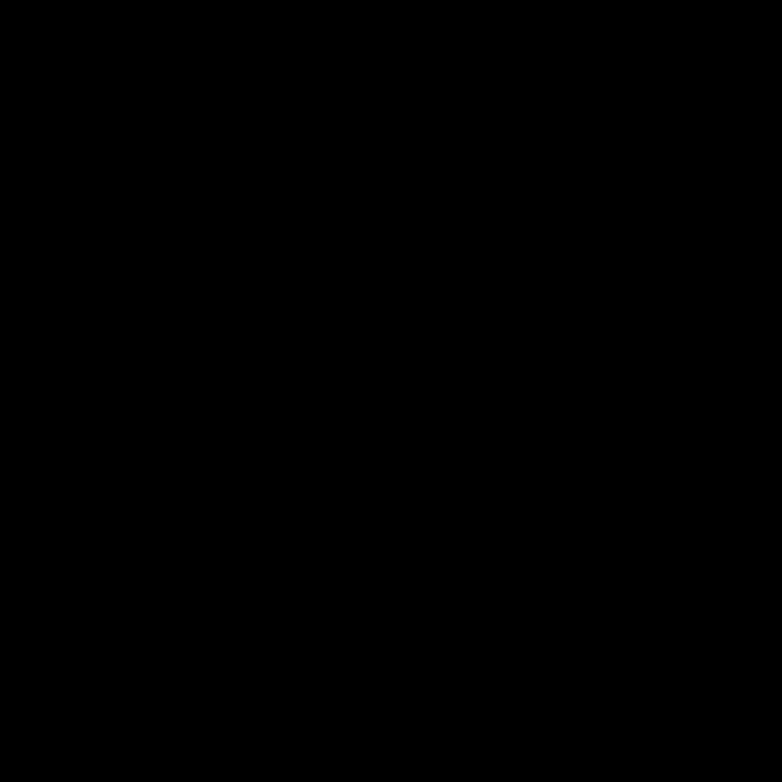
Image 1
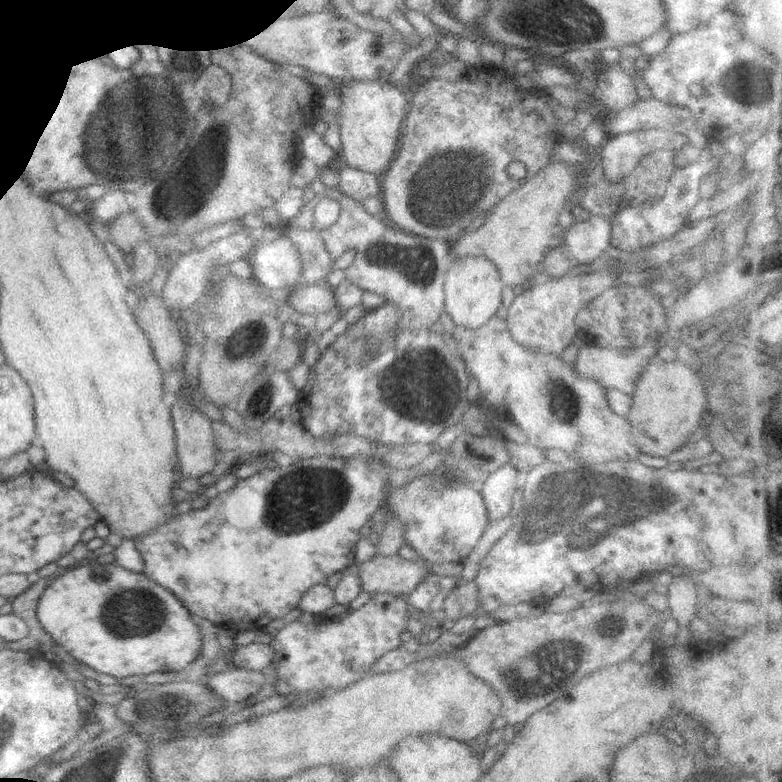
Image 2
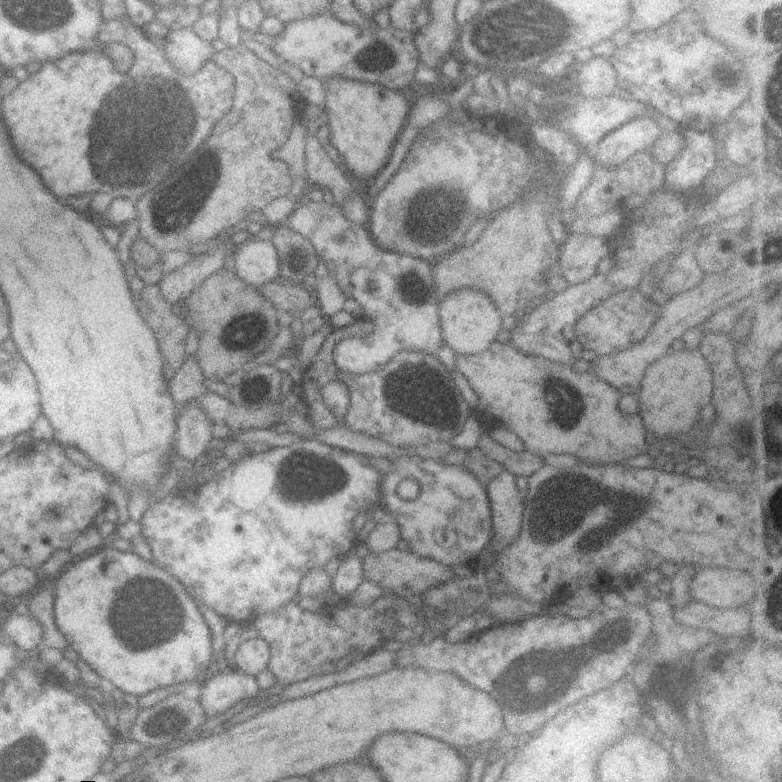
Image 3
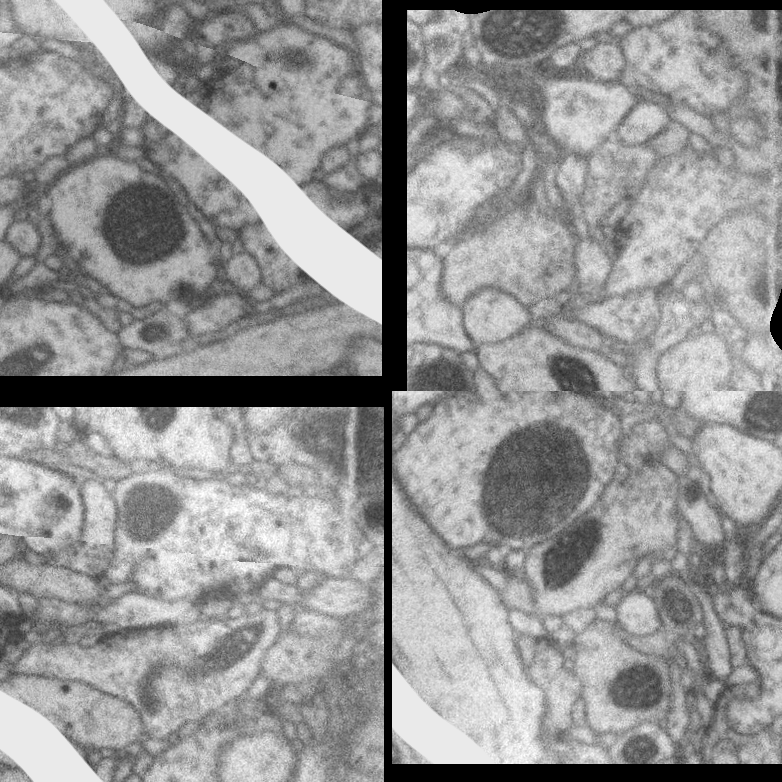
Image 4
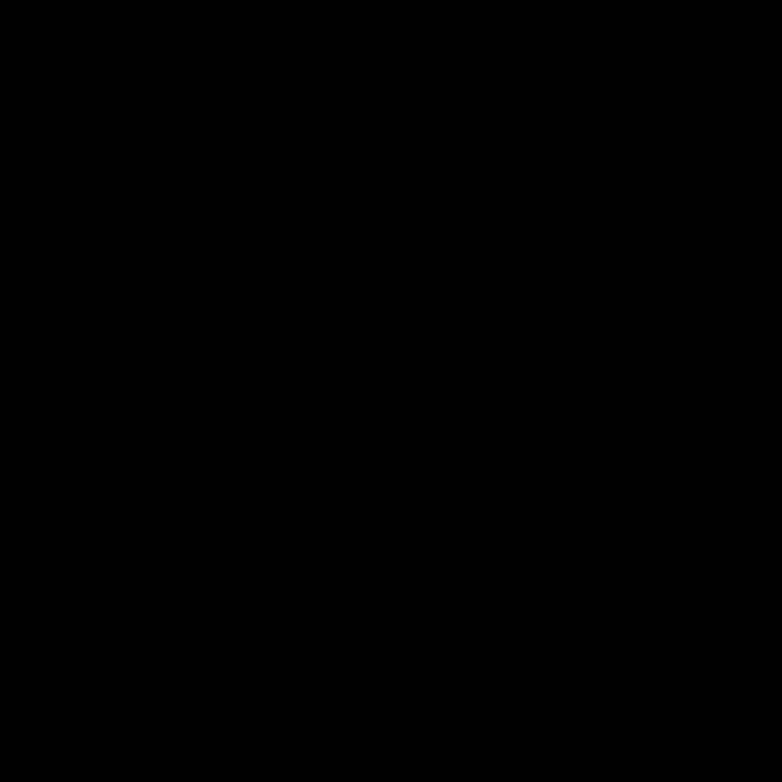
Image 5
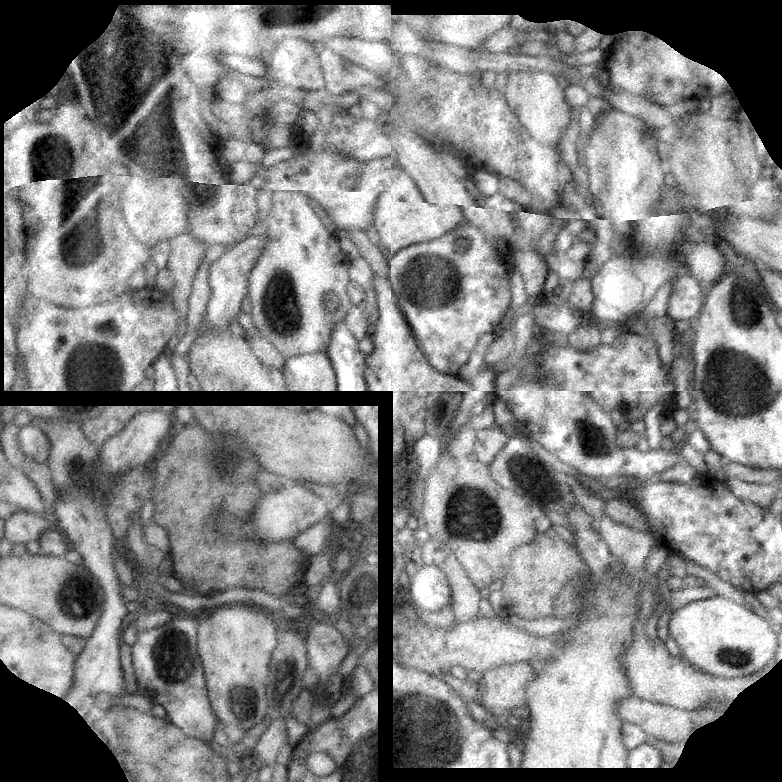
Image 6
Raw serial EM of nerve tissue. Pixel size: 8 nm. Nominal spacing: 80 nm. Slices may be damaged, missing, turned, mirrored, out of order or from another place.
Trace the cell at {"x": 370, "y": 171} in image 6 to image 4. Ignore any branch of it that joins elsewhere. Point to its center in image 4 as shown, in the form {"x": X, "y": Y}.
{"x": 99, "y": 515}

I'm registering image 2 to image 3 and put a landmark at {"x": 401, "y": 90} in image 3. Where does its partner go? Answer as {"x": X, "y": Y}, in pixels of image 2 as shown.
{"x": 407, "y": 77}

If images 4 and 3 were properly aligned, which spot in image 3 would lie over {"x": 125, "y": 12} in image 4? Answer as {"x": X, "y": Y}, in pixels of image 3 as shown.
{"x": 140, "y": 433}

